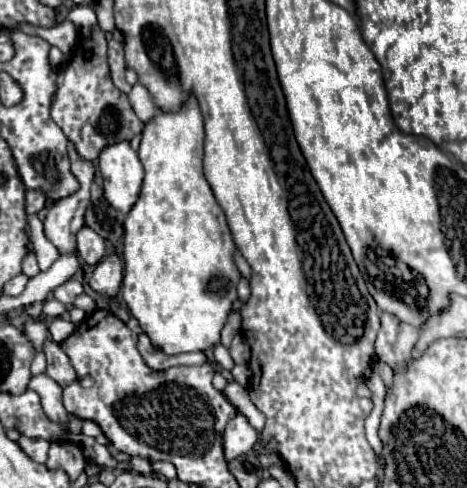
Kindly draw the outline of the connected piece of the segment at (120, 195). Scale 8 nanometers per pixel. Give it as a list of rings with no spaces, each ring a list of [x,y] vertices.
[[[118,141],[102,149],[98,159],[102,173],[104,195],[112,207],[128,213],[138,199],[142,187],[142,163],[138,153],[130,147],[130,141]]]

